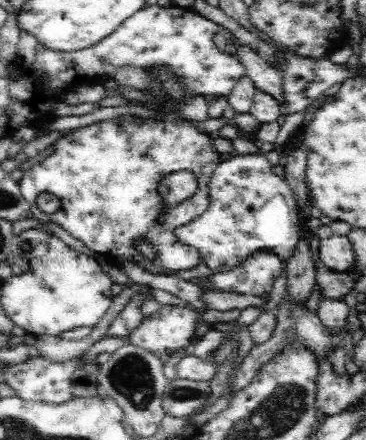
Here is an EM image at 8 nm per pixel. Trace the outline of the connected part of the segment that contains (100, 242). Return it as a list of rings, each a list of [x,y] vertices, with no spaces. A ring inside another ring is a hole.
[[[164,67],[146,68],[145,72],[150,79],[157,81],[159,90],[152,88],[140,89],[129,84],[118,84],[114,95],[118,95],[120,99],[128,101],[136,107],[145,107],[147,109],[160,113],[159,118],[139,117],[137,122],[128,122],[122,126],[118,122],[118,118],[105,119],[104,121],[93,121],[88,125],[76,127],[61,134],[52,142],[52,152],[43,160],[23,173],[19,182],[22,196],[31,206],[38,221],[54,221],[61,227],[64,227],[72,235],[72,238],[80,241],[82,246],[94,252],[94,254],[104,256],[110,262],[120,263],[123,260],[132,260],[139,269],[144,270],[152,275],[177,276],[181,271],[188,271],[198,267],[203,263],[201,256],[195,249],[178,243],[174,236],[174,229],[182,225],[191,223],[194,219],[200,218],[210,206],[209,184],[212,175],[224,158],[222,154],[214,148],[210,132],[206,132],[200,126],[199,121],[180,118],[180,114],[176,112],[178,103],[186,103],[192,101],[196,97],[196,92],[188,84],[184,84],[172,70],[166,70]],[[177,171],[191,171],[197,182],[197,191],[195,195],[179,204],[167,213],[163,223],[156,224],[158,213],[162,209],[162,201],[158,195],[156,187],[158,181],[168,175],[168,173],[176,173]],[[48,193],[53,195],[60,202],[60,207],[54,213],[46,213],[37,205],[37,199],[40,195]],[[138,237],[147,237],[159,252],[157,263],[142,258],[136,250],[134,250],[133,241]]]

